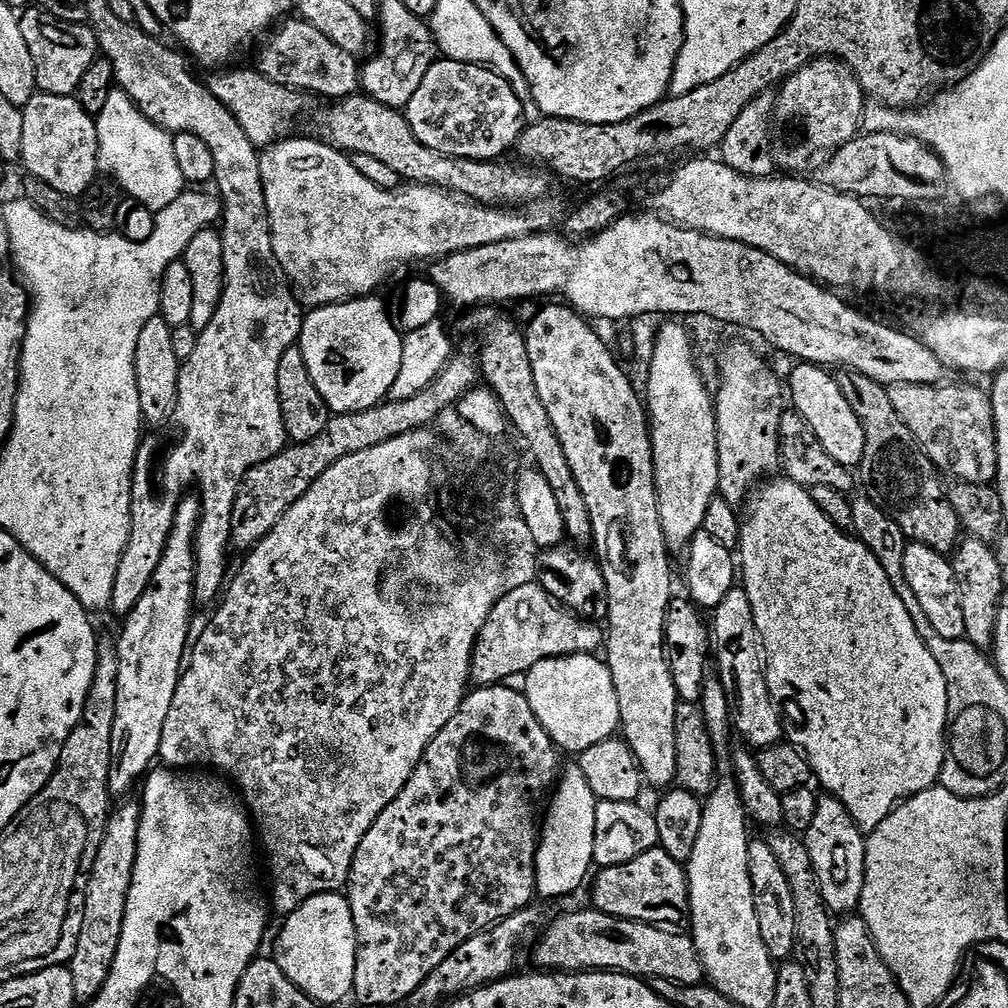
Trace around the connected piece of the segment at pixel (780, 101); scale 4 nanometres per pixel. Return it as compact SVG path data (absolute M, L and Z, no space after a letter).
M831 56L812 60L779 89L772 115L772 158L777 169L800 174L815 156L823 157L856 139L862 128L866 97L850 65Z

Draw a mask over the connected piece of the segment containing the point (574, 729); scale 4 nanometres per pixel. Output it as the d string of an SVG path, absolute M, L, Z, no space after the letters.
M599 655L550 658L538 662L527 675L524 697L561 753L579 754L617 735L618 694L614 694L614 678L610 678L608 665Z

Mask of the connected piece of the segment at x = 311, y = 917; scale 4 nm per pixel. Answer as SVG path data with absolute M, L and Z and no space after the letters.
M323 892L311 898L283 921L276 940L276 965L312 1000L321 1006L336 1004L352 996L354 962L356 961L356 931L354 918L343 895Z

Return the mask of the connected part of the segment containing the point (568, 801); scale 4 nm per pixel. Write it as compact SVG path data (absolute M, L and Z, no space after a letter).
M579 766L565 767L554 791L551 793L552 805L548 817L543 817L536 845L536 890L548 900L568 896L576 892L589 879L594 865L594 814L596 795L590 790L586 778L582 778Z

